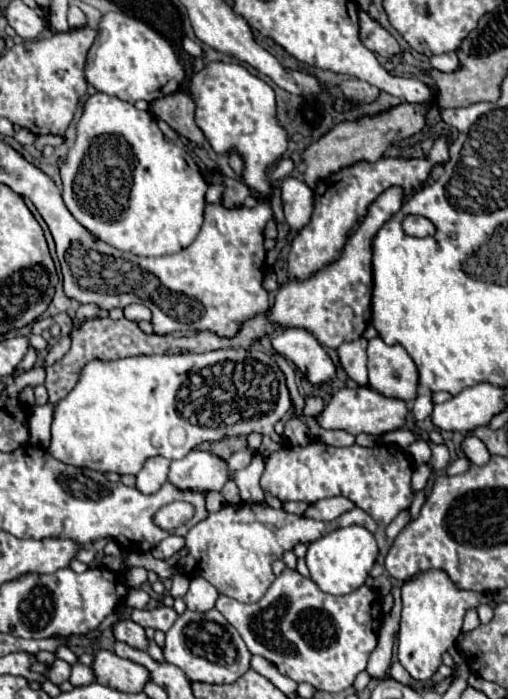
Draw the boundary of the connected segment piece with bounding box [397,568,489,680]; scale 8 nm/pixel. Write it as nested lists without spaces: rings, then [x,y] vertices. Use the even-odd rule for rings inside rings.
[[[423,570],[401,586],[401,628],[397,636],[397,658],[401,666],[417,680],[427,680],[441,666],[441,656],[451,648],[461,632],[467,610],[487,602],[487,594],[461,590],[443,570]]]

